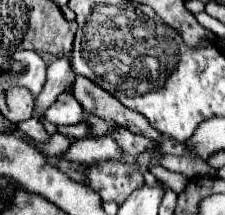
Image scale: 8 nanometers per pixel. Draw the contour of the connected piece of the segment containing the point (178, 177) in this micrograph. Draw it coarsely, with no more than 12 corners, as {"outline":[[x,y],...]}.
{"outline":[[153,167],[151,173],[167,183],[175,193],[181,193],[187,177]]}

